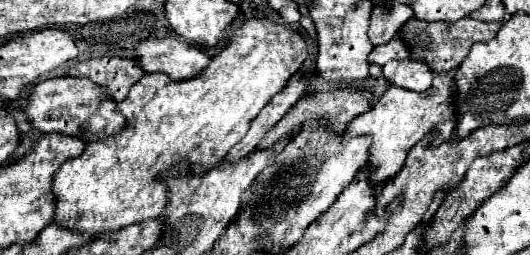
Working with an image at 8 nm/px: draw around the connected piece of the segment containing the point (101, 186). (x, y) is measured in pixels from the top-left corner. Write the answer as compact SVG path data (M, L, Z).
M248 19L232 31L230 43L218 55L214 55L208 67L204 67L196 77L186 81L172 81L166 73L144 75L130 89L128 97L118 103L118 111L124 115L126 127L106 139L90 141L80 157L68 159L56 171L52 185L52 193L56 197L54 221L78 233L100 235L152 217L160 217L168 203L160 173L168 171L184 159L194 163L192 167L196 173L220 163L226 153L246 135L250 123L264 109L264 105L286 87L306 57L308 43L298 29L268 19Z

